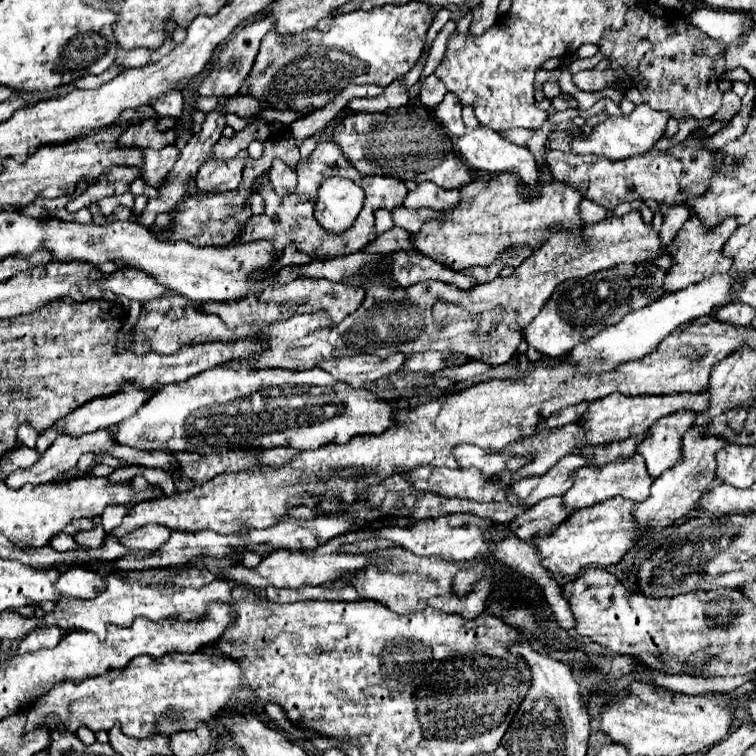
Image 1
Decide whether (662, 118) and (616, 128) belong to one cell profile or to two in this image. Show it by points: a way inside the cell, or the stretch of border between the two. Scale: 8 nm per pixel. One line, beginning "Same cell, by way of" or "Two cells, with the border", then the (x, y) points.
Same cell, by way of (636, 139)

